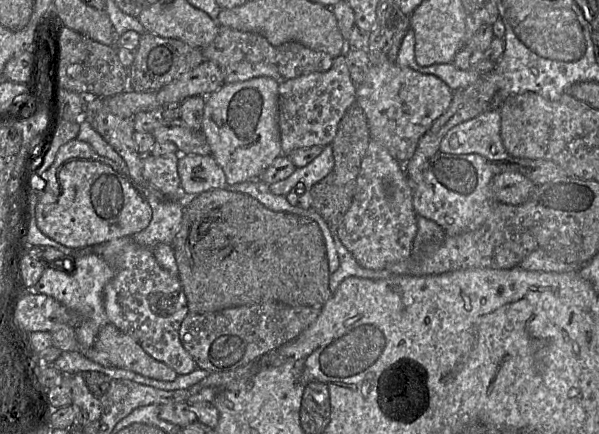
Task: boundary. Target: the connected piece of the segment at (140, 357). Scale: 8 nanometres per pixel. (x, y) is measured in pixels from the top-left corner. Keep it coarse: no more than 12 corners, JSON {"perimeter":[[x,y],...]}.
{"perimeter":[[111,323],[94,348],[117,368],[160,381],[173,369]]}

